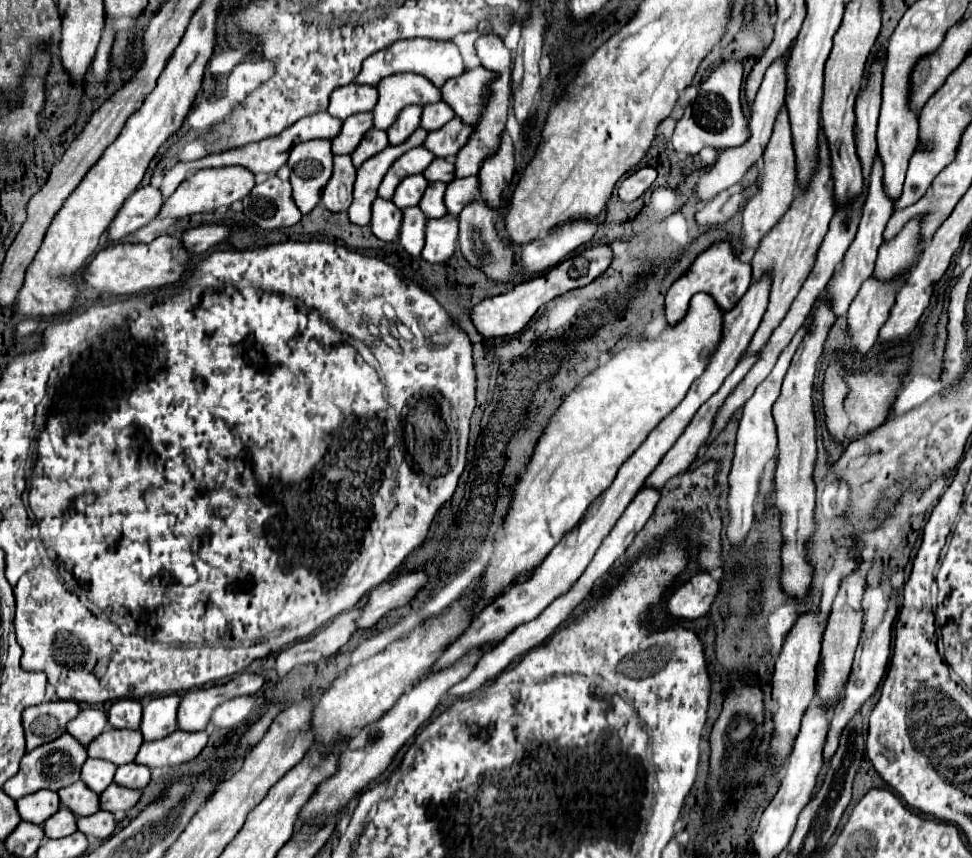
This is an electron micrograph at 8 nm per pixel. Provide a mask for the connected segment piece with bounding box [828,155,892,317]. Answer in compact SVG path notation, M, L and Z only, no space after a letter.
M876 155L874 157L874 163L872 163L872 169L870 169L870 187L868 187L868 197L864 201L864 209L862 209L862 219L860 219L860 225L858 225L858 233L852 241L852 245L848 247L846 255L844 255L844 261L840 265L840 269L836 269L834 277L830 279L828 283L828 293L834 301L834 313L840 317L840 315L846 315L850 303L854 301L854 297L858 295L862 283L870 277L872 269L874 269L874 261L876 261L876 253L878 253L878 247L882 245L884 237L884 229L886 229L886 223L890 219L890 213L892 213L892 199L890 195L886 193L884 189L884 171L882 171L882 159Z

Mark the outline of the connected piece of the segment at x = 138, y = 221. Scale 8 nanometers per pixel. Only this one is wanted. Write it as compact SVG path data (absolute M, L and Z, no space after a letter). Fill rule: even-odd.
M152 185L140 187L124 201L124 205L108 225L102 239L106 243L118 243L124 235L150 223L160 207L162 207L162 195L158 193L158 189Z

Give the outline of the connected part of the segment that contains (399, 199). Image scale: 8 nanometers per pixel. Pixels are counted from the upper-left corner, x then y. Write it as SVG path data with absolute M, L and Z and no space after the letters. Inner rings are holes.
M408 175L406 179L400 181L400 185L394 191L394 205L404 209L404 207L412 207L418 205L418 201L422 199L422 193L426 189L426 179L422 175Z

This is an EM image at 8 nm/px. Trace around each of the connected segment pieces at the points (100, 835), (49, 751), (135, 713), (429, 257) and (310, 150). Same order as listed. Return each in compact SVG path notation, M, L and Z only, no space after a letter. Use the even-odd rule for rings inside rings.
M98 811L90 817L78 817L76 825L78 831L82 831L84 835L94 835L96 839L108 839L116 827L114 815L108 811Z
M64 733L62 737L58 737L54 741L48 741L48 743L40 745L38 749L32 749L30 753L24 753L24 757L20 761L20 771L12 779L8 779L2 785L2 789L12 799L36 793L40 789L58 791L58 789L62 789L66 785L72 785L80 779L80 767L82 767L82 761L86 761L86 759L88 759L86 749L82 745L78 745L78 741L74 741L74 737Z
M114 701L108 709L108 723L116 729L138 729L142 719L140 701Z
M444 215L440 219L428 219L426 223L426 245L422 249L422 259L428 263L444 263L456 251L458 239L458 219Z
M328 139L298 143L288 159L292 169L292 197L302 213L310 213L320 201L322 189L332 173L332 151Z

